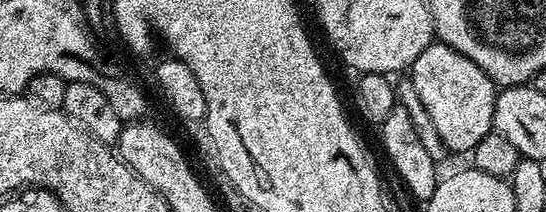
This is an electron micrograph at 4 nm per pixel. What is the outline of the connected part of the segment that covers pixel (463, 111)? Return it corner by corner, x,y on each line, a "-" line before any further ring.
435,41
416,57
408,69
408,77
416,85
420,102
424,109
428,109
428,117
432,117
432,125
436,125
436,133
440,133
440,141
447,152
470,153
484,141
494,125
496,84
480,65
476,65
476,61
468,61
464,53
456,53
456,49

